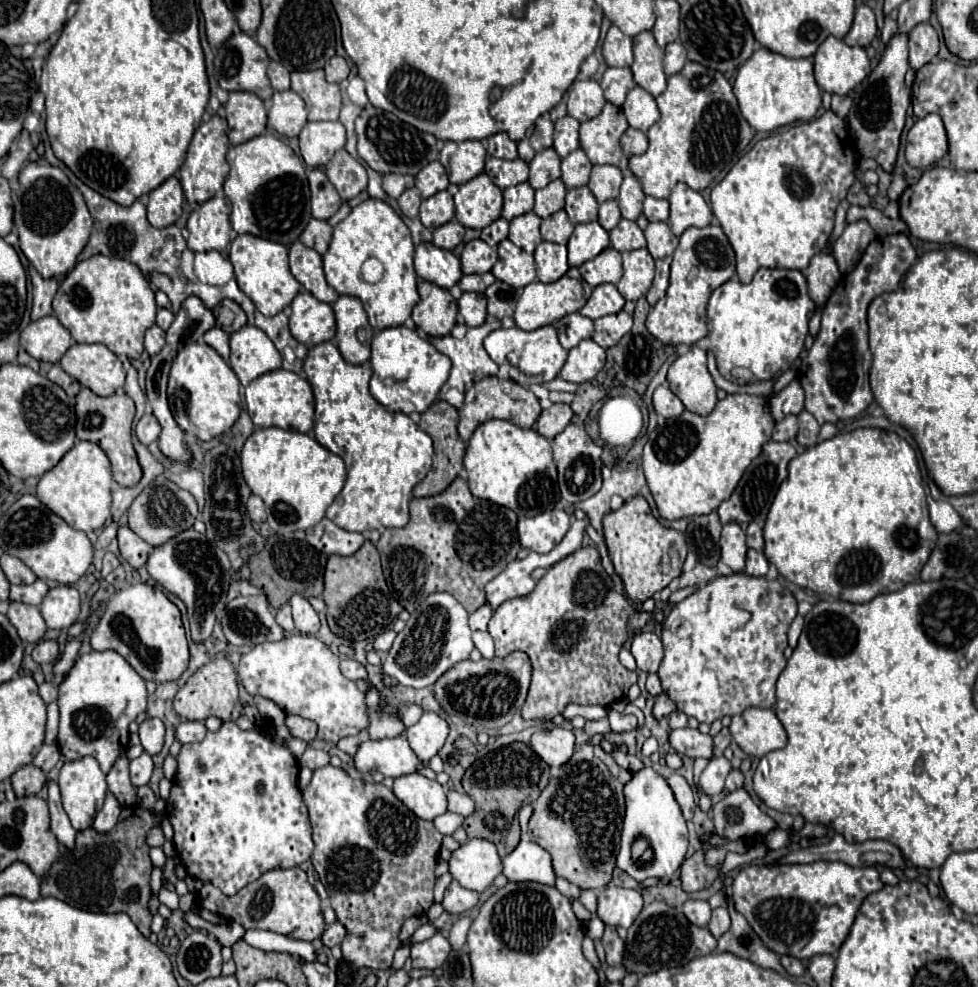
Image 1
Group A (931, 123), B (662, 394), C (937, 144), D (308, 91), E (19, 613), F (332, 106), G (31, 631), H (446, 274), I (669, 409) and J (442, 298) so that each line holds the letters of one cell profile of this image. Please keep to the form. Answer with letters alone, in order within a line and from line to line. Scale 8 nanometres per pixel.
A C
B I
D F
E G
H
J

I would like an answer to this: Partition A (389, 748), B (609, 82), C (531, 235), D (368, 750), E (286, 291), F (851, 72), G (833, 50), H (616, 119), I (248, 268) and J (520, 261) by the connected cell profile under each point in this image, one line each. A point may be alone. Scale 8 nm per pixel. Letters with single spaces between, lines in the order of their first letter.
A D
B
C
E I
F G
H
J

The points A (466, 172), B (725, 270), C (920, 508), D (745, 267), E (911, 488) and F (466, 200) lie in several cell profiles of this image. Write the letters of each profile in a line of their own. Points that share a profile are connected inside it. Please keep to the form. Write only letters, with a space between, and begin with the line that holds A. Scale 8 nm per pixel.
A
B
C E
D
F

